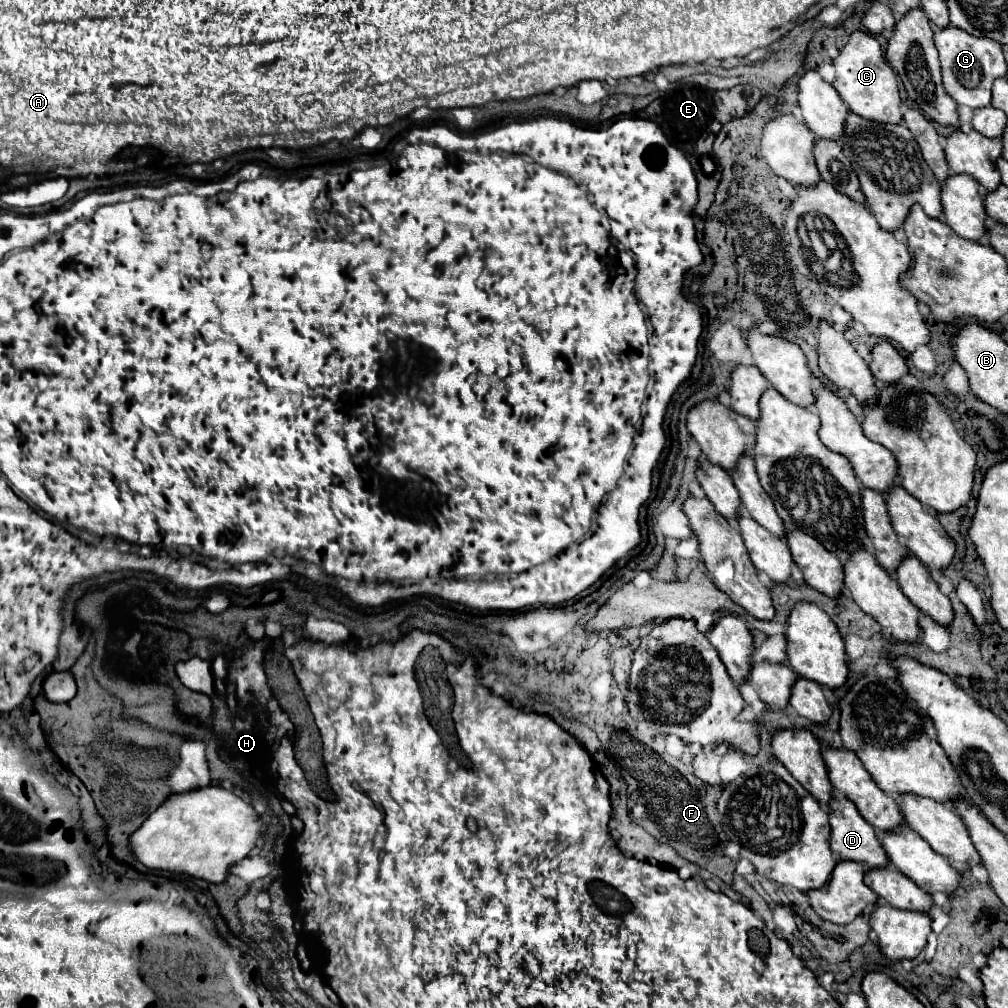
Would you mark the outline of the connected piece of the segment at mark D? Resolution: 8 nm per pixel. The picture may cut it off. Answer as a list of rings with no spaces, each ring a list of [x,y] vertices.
[[[834,799],[828,807],[830,807],[830,825],[832,825],[830,847],[832,847],[832,853],[836,859],[864,863],[864,865],[868,865],[868,869],[880,869],[880,867],[890,865],[890,859],[880,843],[878,831],[872,825],[868,825],[868,821],[864,821],[864,817],[860,817],[860,813],[858,813],[856,805],[852,805],[852,801]]]

